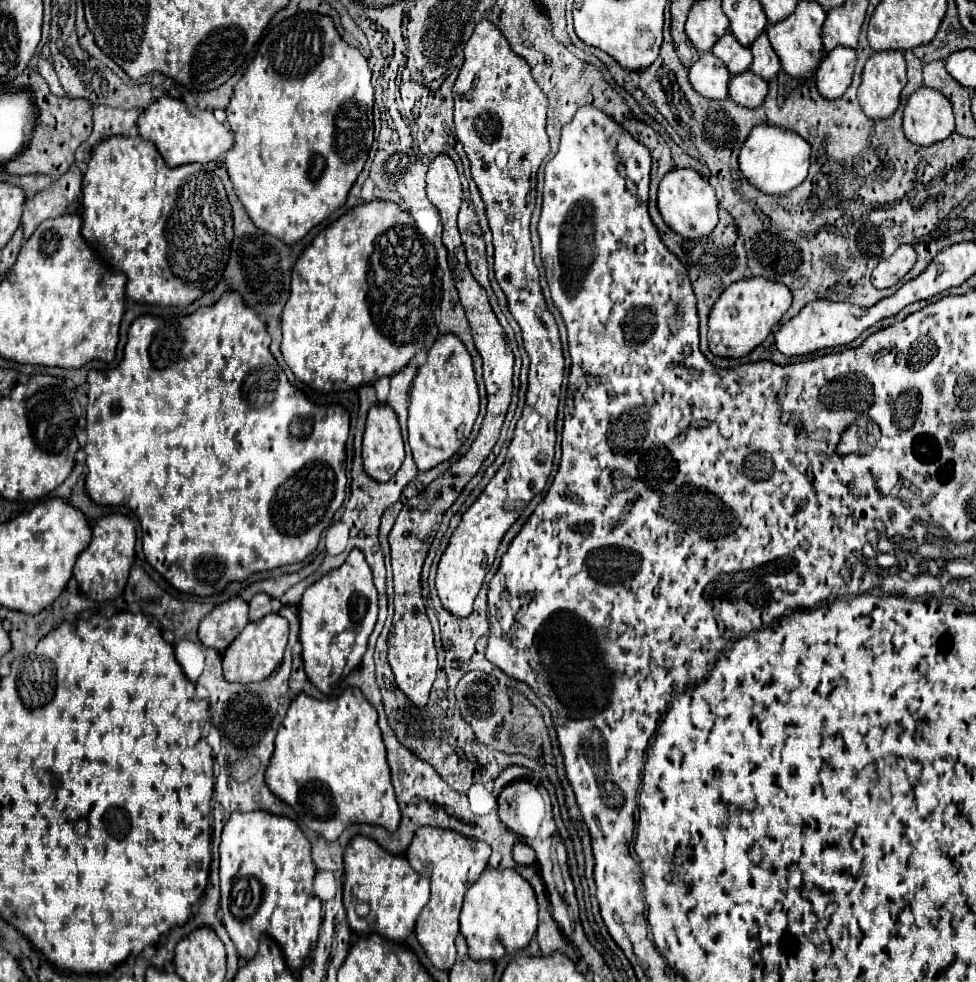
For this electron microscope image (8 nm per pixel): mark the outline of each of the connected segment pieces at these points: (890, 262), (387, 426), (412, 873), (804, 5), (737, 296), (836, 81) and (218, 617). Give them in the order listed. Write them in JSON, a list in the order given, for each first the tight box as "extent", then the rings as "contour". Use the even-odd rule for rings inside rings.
[{"extent":[871,245,917,289],"contour":[[[901,245],[889,259],[881,261],[871,275],[871,283],[875,289],[887,289],[893,287],[911,267],[915,265],[917,253],[913,245]]]},{"extent":[363,403,403,481],"contour":[[[387,403],[369,409],[363,435],[363,467],[375,481],[389,481],[403,463],[403,437],[395,411]]]},{"extent":[343,835,431,943],"contour":[[[363,835],[349,841],[343,853],[343,865],[343,905],[351,929],[359,935],[383,933],[383,937],[403,943],[413,931],[423,905],[429,901],[431,873],[417,873],[403,855],[393,855]]]},{"extent":[767,1,825,79],"contour":[[[799,1],[797,9],[787,19],[767,27],[767,35],[769,35],[771,47],[779,55],[783,71],[789,73],[791,77],[807,79],[813,73],[815,65],[819,63],[821,49],[823,49],[823,43],[821,43],[823,21],[825,21],[825,11],[823,11],[821,5],[811,3],[811,1]]]},{"extent":[709,277,791,357],"contour":[[[751,277],[735,281],[735,285],[723,291],[723,297],[715,301],[709,317],[709,333],[719,333],[721,343],[713,345],[715,355],[721,357],[743,357],[761,345],[771,329],[781,321],[781,317],[791,307],[791,293],[785,285],[767,281],[761,277]]]},{"extent":[817,47,855,99],"contour":[[[835,47],[817,69],[817,89],[825,99],[837,99],[851,85],[855,69],[855,49]]]},{"extent":[199,597,249,653],"contour":[[[233,597],[217,605],[199,625],[199,641],[203,647],[217,649],[223,653],[227,645],[243,631],[249,623],[247,603],[241,597]]]}]

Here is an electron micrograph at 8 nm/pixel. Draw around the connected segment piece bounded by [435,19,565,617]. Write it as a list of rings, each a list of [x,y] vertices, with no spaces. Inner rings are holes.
[[[491,21],[477,23],[471,39],[465,45],[465,63],[459,71],[459,77],[453,85],[453,97],[455,97],[455,127],[459,141],[465,147],[465,153],[471,161],[471,177],[477,183],[481,197],[487,207],[489,225],[493,231],[493,247],[495,247],[495,279],[499,287],[503,289],[509,311],[519,323],[523,331],[523,347],[531,359],[529,369],[529,387],[527,387],[527,399],[523,417],[517,421],[513,441],[509,445],[505,463],[499,467],[499,471],[493,475],[493,479],[487,483],[483,493],[477,497],[477,501],[463,513],[457,529],[453,531],[449,545],[445,553],[441,555],[439,569],[437,569],[437,593],[447,611],[453,615],[465,617],[473,611],[473,601],[483,585],[485,575],[489,573],[497,547],[507,533],[507,529],[517,521],[517,517],[523,513],[523,509],[529,505],[529,501],[543,491],[551,463],[553,463],[553,447],[555,447],[555,419],[557,419],[557,405],[559,405],[559,391],[561,381],[565,375],[565,361],[561,353],[561,339],[555,317],[549,313],[543,291],[539,285],[539,271],[533,263],[533,247],[531,247],[531,235],[529,235],[529,221],[531,213],[535,209],[535,187],[537,187],[537,171],[543,159],[549,153],[549,137],[545,133],[547,129],[547,107],[549,101],[539,89],[537,81],[531,75],[531,69],[527,61],[523,61],[519,55],[515,55],[507,43],[507,39],[499,33],[499,29]]]

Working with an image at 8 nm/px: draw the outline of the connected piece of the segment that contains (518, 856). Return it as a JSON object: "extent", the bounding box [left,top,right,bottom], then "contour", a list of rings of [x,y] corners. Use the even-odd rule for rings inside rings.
{"extent":[513,841,535,865],"contour":[[[517,841],[515,847],[513,847],[513,859],[519,863],[519,865],[533,865],[535,863],[535,851],[531,851],[531,847],[523,841]]]}

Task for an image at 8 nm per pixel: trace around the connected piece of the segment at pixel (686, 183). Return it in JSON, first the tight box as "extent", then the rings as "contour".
{"extent":[659,169,719,239],"contour":[[[673,169],[663,177],[659,185],[659,211],[665,223],[681,237],[687,239],[707,237],[717,225],[717,205],[719,199],[715,189],[709,185],[707,179],[703,179],[693,169]]]}

